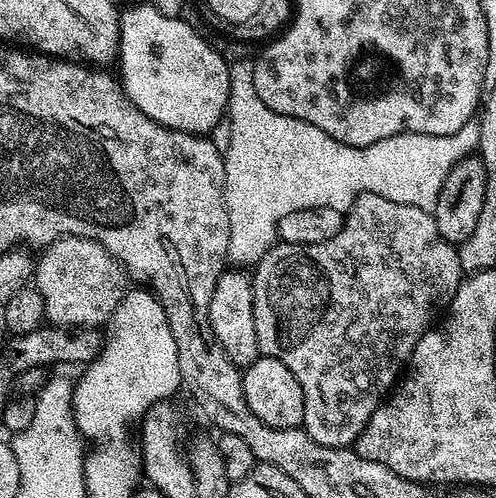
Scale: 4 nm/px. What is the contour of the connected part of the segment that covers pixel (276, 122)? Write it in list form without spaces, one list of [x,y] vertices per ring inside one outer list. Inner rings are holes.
[[[253,61],[232,62],[229,65],[229,107],[227,118],[231,125],[230,149],[225,158],[225,206],[229,216],[229,261],[237,267],[255,267],[267,255],[267,251],[278,244],[277,224],[283,215],[291,211],[303,211],[307,207],[335,207],[345,211],[360,193],[383,195],[395,203],[407,203],[411,207],[432,211],[439,199],[443,179],[463,158],[478,148],[480,127],[476,120],[468,121],[455,135],[419,135],[400,133],[391,135],[379,143],[367,147],[351,147],[331,139],[319,127],[311,127],[303,119],[291,115],[279,115],[271,111],[255,91],[253,82]]]

